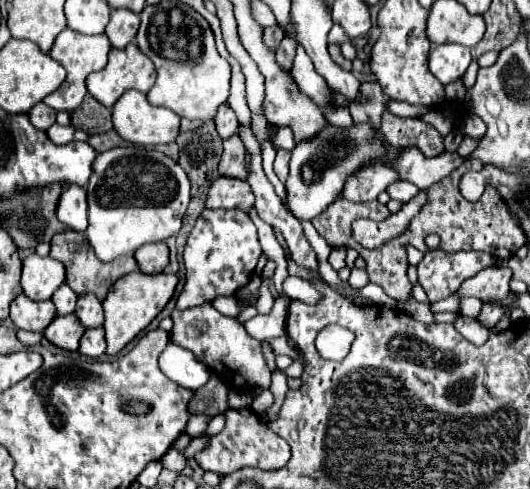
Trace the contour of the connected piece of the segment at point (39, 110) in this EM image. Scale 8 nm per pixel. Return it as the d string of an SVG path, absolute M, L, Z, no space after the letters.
M39 102L35 104L31 110L29 110L29 118L31 118L31 124L39 130L47 130L49 126L55 124L55 116L57 116L57 110L49 108L47 104Z

